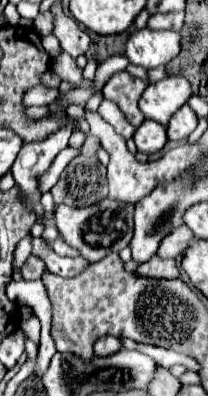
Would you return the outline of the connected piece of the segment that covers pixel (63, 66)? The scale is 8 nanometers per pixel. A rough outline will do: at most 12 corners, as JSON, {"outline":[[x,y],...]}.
{"outline":[[67,53],[51,63],[63,81],[79,87],[83,69]]}

